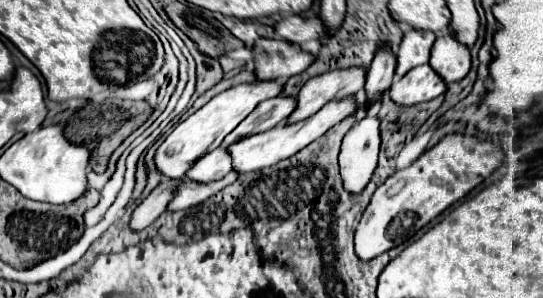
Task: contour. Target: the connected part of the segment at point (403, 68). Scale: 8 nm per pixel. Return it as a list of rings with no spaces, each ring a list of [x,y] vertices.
[[[406,30],[404,40],[398,48],[398,66],[396,66],[396,78],[402,78],[410,68],[426,64],[430,60],[430,48],[436,40],[436,34],[432,32],[420,32],[420,30]]]

